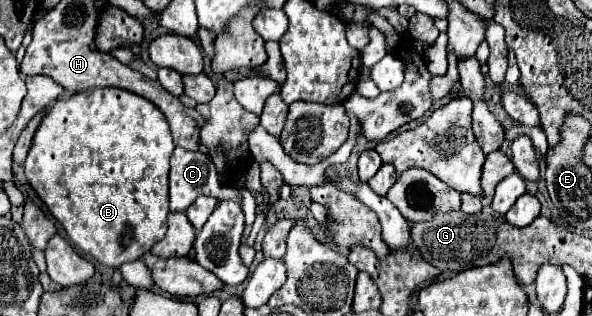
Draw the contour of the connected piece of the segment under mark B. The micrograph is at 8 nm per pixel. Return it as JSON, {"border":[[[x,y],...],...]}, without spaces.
{"border":[[[93,89],[55,101],[35,133],[25,159],[25,175],[49,213],[63,225],[75,247],[97,259],[101,265],[117,269],[123,263],[139,259],[167,233],[167,183],[173,149],[169,123],[151,101],[123,89]]]}

